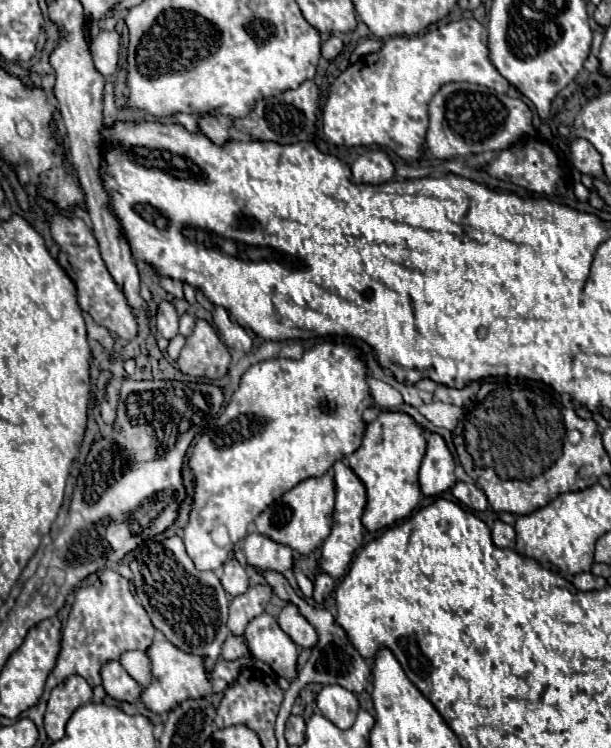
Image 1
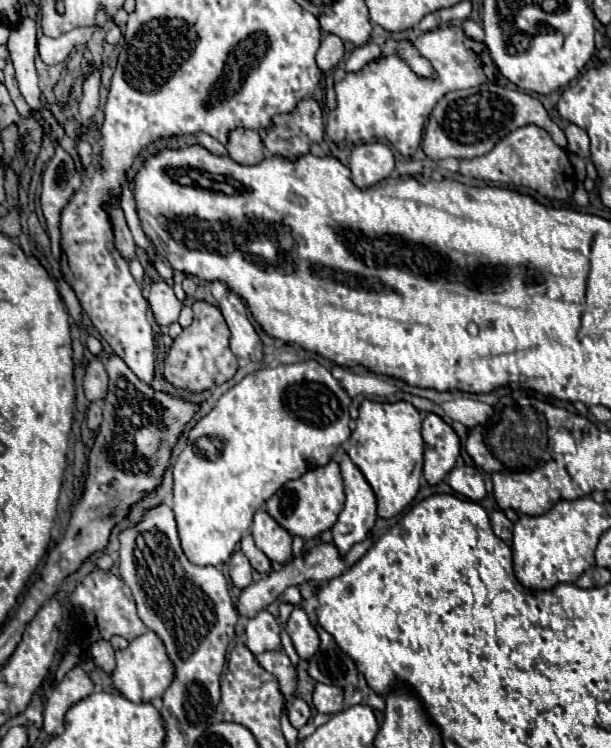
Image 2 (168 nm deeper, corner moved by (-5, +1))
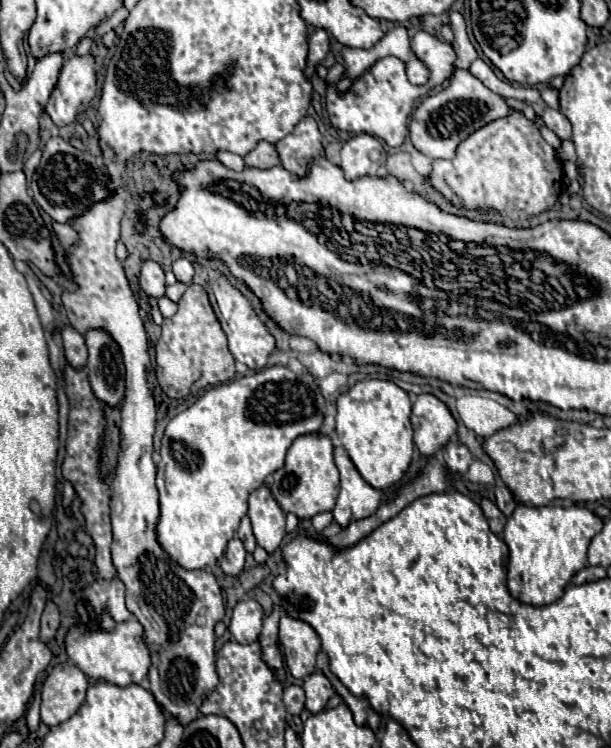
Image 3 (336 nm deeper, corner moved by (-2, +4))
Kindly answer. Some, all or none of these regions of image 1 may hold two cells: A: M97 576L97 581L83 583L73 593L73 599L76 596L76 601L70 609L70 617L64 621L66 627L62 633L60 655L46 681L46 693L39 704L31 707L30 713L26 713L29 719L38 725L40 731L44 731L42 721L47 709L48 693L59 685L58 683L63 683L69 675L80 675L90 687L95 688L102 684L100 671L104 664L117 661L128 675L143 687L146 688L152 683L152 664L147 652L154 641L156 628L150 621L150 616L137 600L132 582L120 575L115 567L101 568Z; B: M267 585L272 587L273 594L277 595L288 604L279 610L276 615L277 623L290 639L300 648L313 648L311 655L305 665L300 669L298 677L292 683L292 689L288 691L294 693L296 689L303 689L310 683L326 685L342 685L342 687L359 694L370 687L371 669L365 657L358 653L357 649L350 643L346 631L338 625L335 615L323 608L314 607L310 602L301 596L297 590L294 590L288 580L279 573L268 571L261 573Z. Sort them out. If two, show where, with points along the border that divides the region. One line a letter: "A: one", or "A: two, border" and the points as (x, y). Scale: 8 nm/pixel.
A: two, border (146, 652), (137, 649), (126, 650), (119, 657), (119, 662)
B: two, border (288, 602), (291, 602), (313, 626), (317, 634), (317, 642), (313, 647)

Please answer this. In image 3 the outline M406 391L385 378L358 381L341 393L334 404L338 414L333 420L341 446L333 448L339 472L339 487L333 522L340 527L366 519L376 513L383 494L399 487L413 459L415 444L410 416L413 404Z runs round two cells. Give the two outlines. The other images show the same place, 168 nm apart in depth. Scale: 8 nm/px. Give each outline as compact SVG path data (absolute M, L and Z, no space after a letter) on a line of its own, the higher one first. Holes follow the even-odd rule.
M368 378L349 386L334 404L338 414L333 423L341 446L362 478L384 493L399 487L413 459L415 444L410 421L413 404L408 395L392 380Z
M344 446L333 448L333 457L339 472L340 491L331 513L333 522L345 528L349 523L374 515L382 504L384 492L362 478Z

